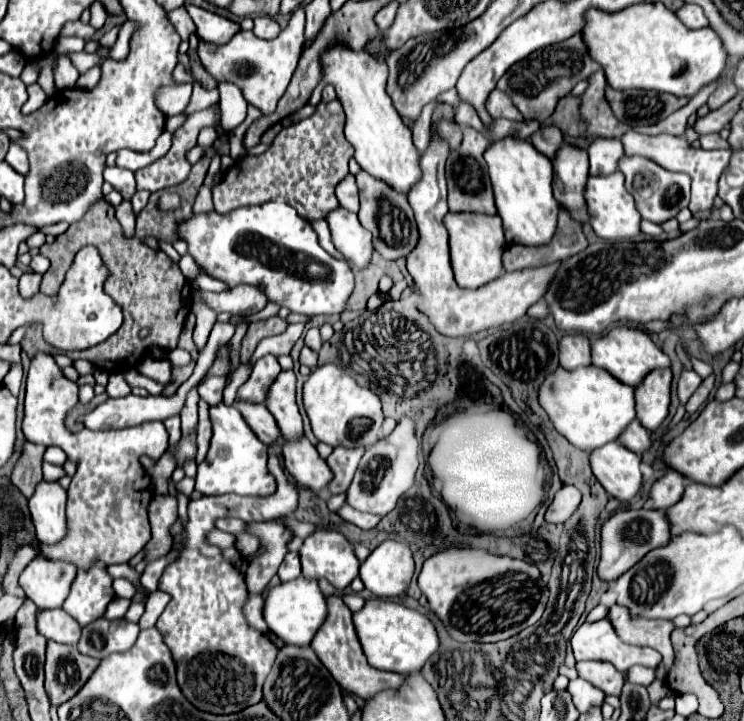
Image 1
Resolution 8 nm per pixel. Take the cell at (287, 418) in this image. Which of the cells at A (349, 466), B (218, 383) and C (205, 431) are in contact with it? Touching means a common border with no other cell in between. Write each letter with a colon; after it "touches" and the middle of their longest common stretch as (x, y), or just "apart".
A: apart
B: apart
C: apart

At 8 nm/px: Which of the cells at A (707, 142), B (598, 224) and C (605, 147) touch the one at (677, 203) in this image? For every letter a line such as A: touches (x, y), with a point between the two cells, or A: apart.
A: apart
B: touches (630, 193)
C: touches (619, 161)

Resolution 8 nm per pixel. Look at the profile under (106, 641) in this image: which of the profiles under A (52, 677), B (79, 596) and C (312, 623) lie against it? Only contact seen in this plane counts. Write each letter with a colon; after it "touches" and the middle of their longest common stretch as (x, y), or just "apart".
A: touches (86, 655)
B: touches (93, 621)
C: apart

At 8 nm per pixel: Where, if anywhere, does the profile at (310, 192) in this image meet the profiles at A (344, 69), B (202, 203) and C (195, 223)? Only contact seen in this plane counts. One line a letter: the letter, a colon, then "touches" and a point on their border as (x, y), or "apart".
A: touches (344, 127)
B: touches (212, 200)
C: touches (266, 202)

